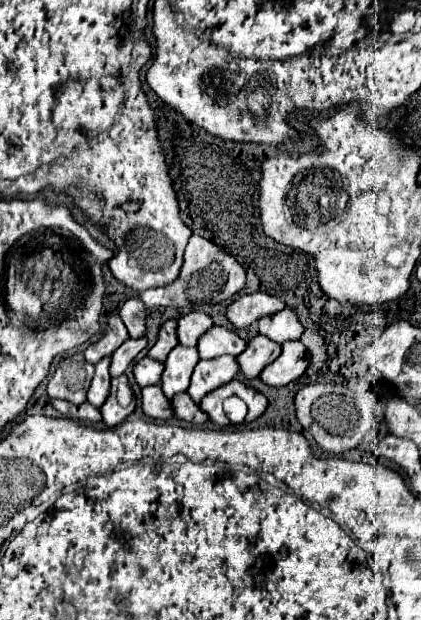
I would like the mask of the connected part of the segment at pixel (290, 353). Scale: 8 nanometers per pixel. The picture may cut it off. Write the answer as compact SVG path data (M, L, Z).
M291 340L283 344L281 356L269 364L259 378L269 386L285 386L293 380L297 380L309 366L309 354L307 348L299 340Z

